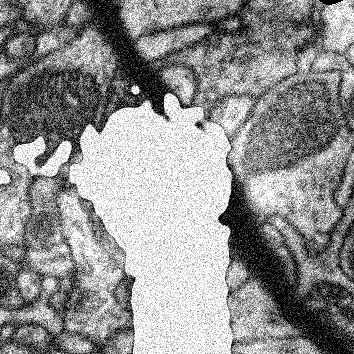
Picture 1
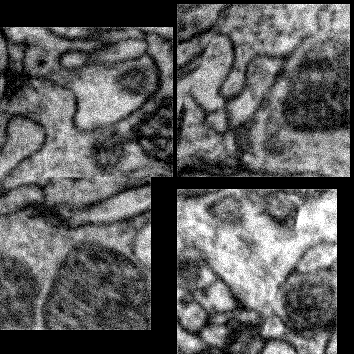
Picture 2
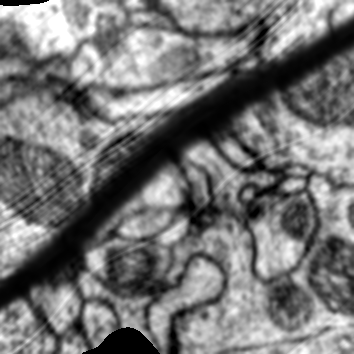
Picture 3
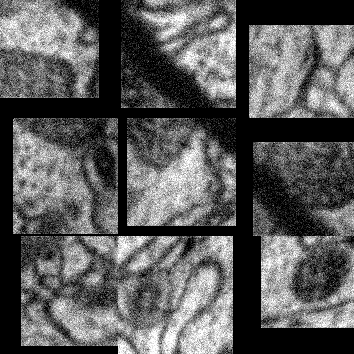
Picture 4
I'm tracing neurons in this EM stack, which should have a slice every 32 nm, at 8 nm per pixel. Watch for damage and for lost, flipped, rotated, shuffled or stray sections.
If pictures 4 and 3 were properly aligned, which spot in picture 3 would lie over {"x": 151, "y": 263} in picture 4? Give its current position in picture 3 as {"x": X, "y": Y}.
{"x": 141, "y": 236}

